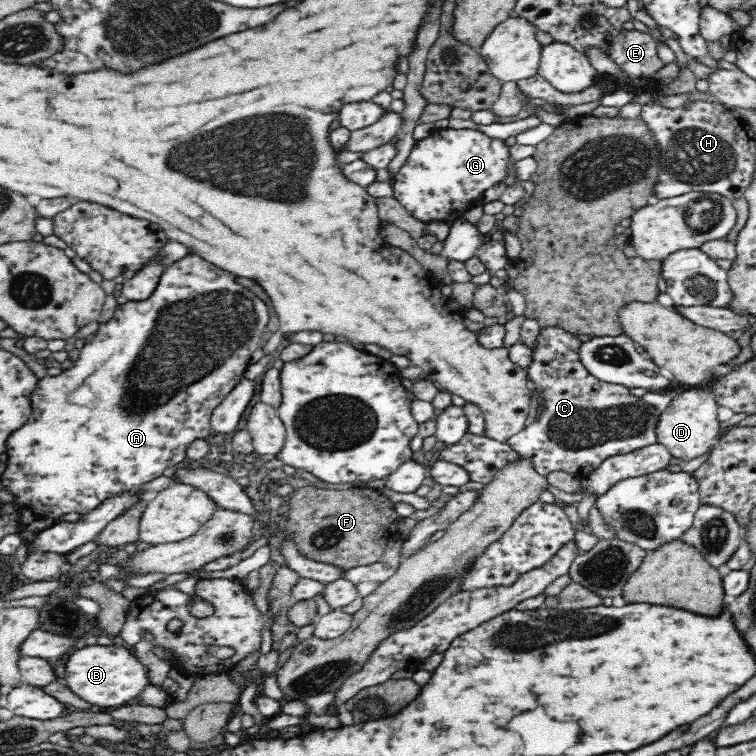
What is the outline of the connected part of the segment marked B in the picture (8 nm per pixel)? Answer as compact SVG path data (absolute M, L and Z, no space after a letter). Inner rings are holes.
M103 643L70 651L65 657L65 684L80 698L98 710L109 706L121 707L151 684L147 670L121 645Z

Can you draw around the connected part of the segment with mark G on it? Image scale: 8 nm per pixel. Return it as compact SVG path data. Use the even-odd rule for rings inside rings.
M436 128L430 136L425 136L413 144L409 157L397 174L392 196L396 197L412 216L424 222L451 222L462 217L472 203L482 199L485 190L504 180L508 160L508 147L504 142L489 138L478 130Z

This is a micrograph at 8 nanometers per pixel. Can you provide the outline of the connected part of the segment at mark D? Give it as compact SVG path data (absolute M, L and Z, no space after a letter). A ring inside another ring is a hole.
M691 388L677 394L670 406L659 414L656 426L658 443L664 445L672 456L685 461L700 456L716 442L720 432L718 406L712 391L705 388Z

